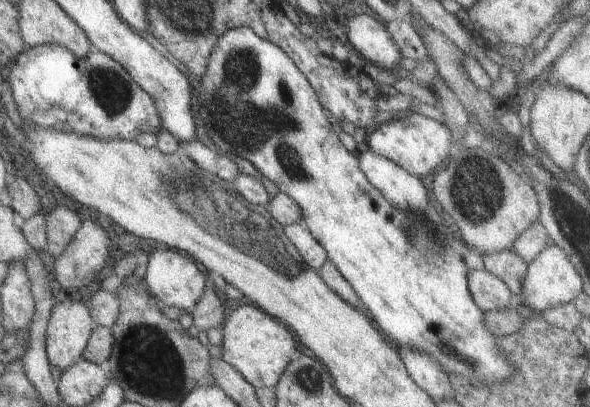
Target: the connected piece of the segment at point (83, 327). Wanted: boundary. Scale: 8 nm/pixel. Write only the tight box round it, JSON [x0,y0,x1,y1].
[43,295,95,371]

